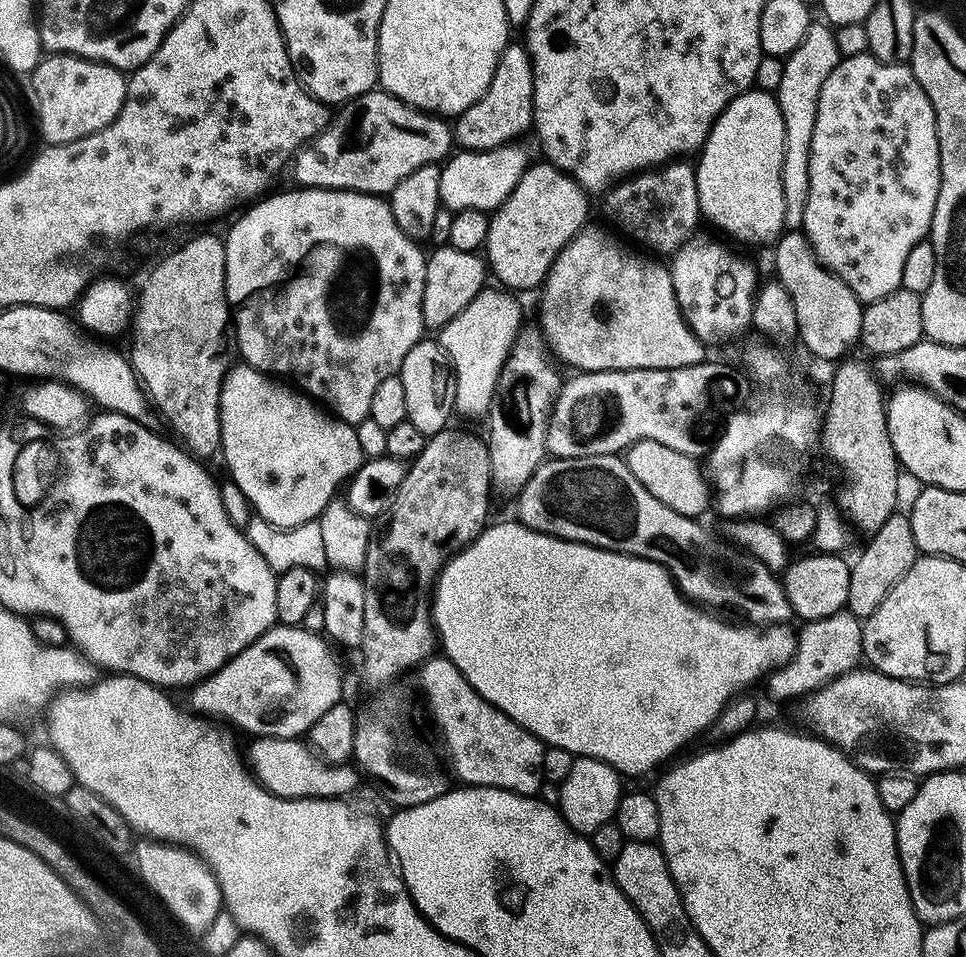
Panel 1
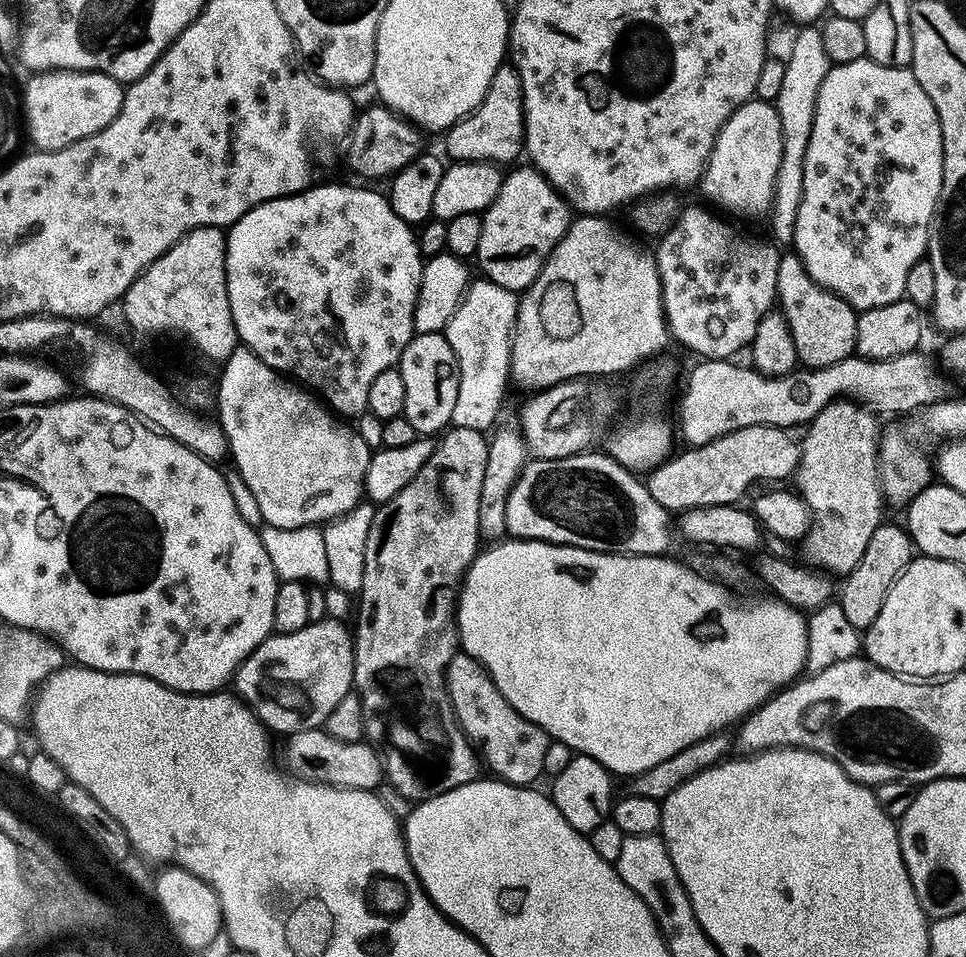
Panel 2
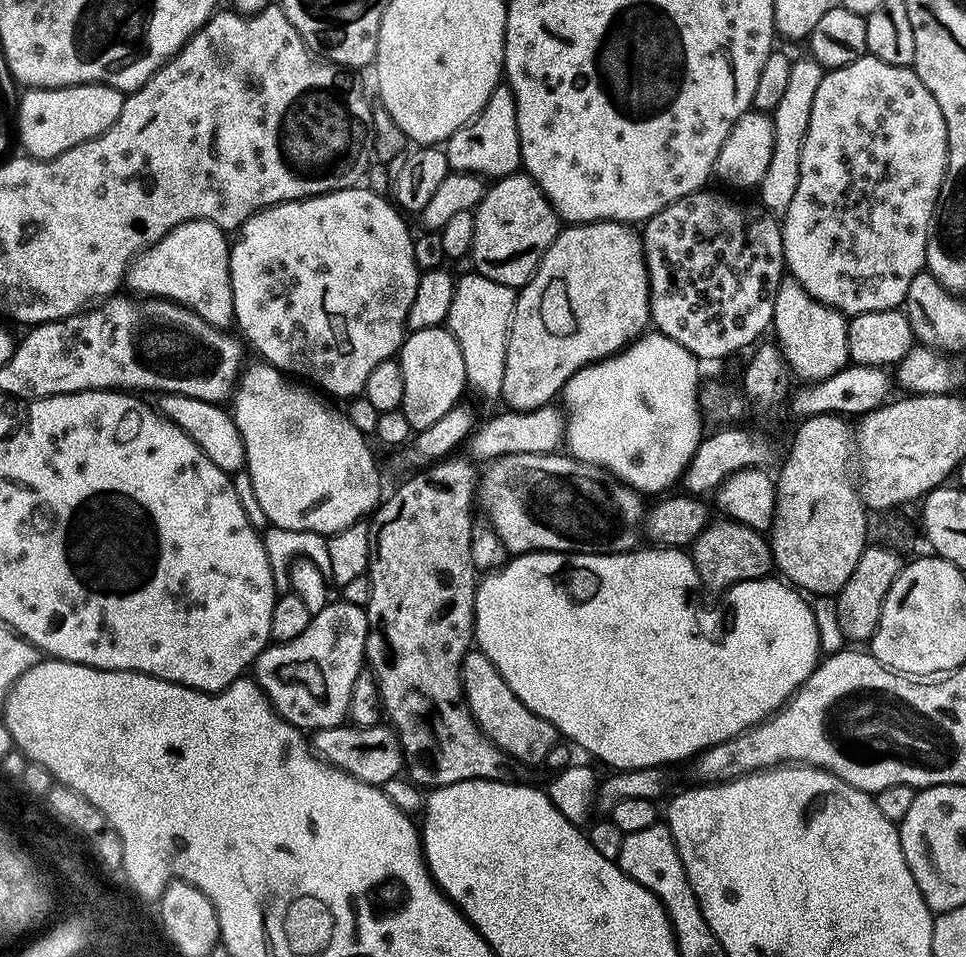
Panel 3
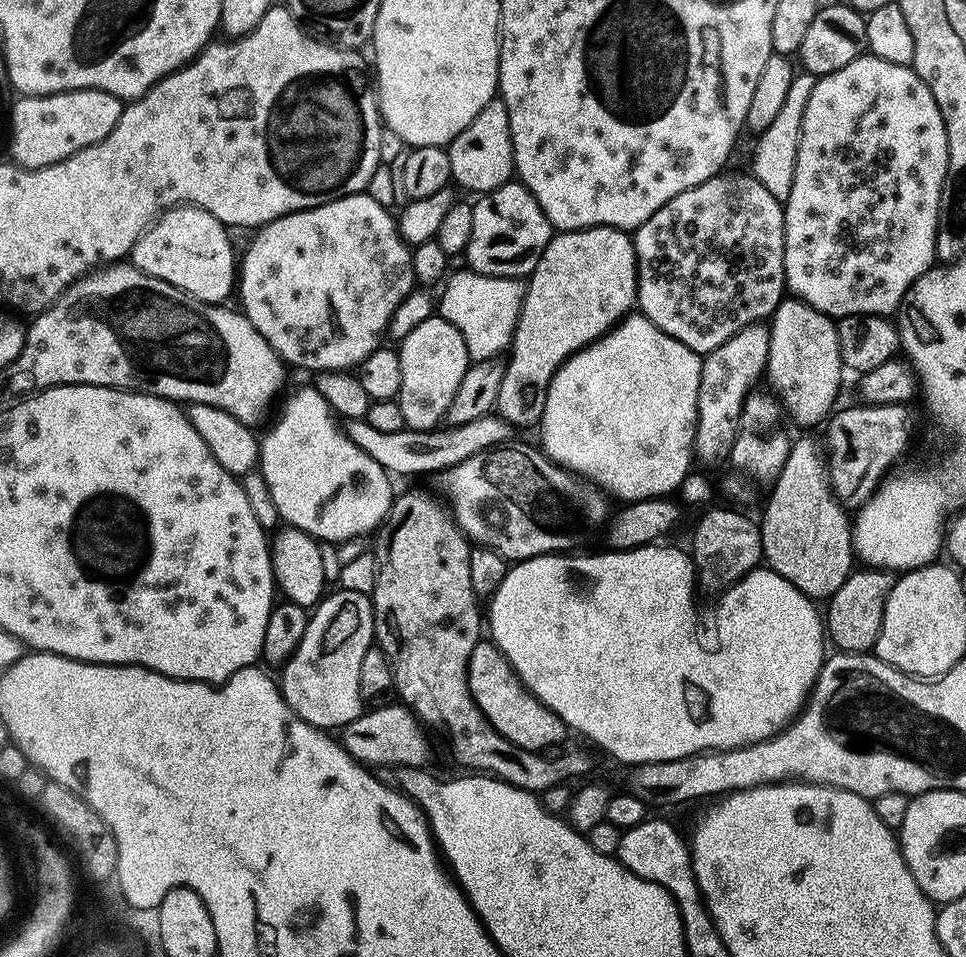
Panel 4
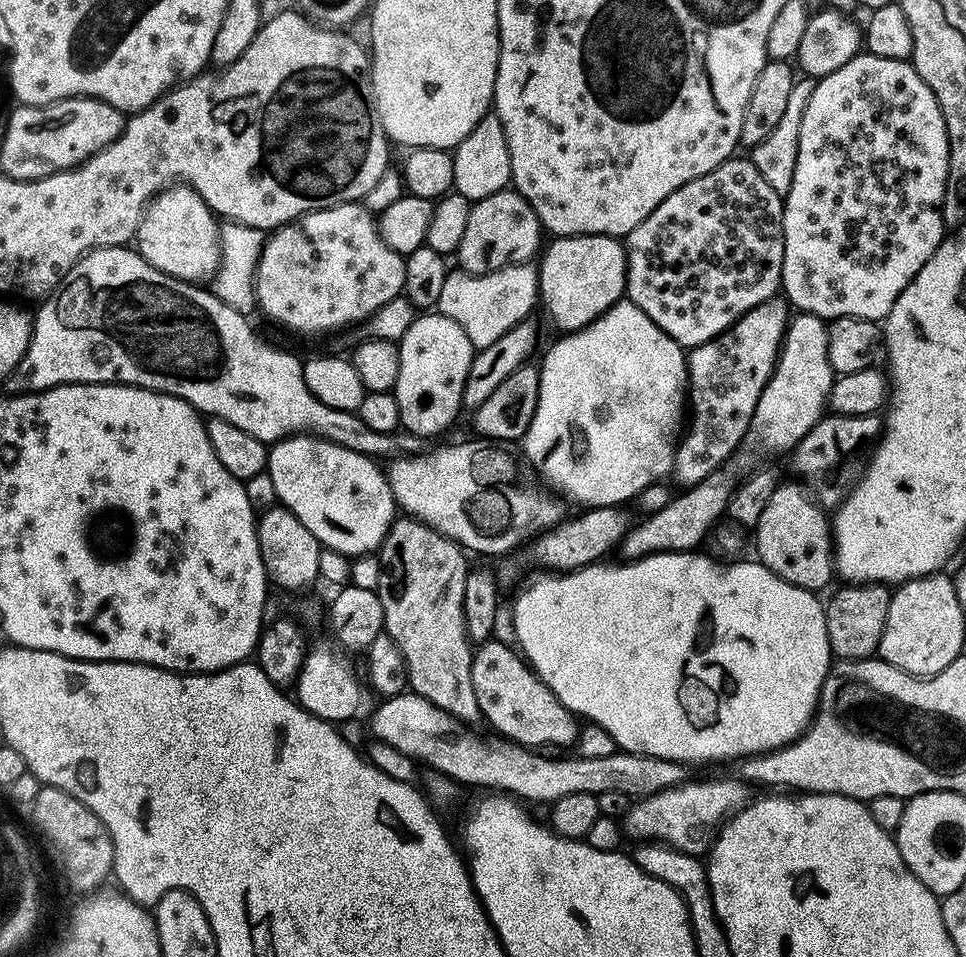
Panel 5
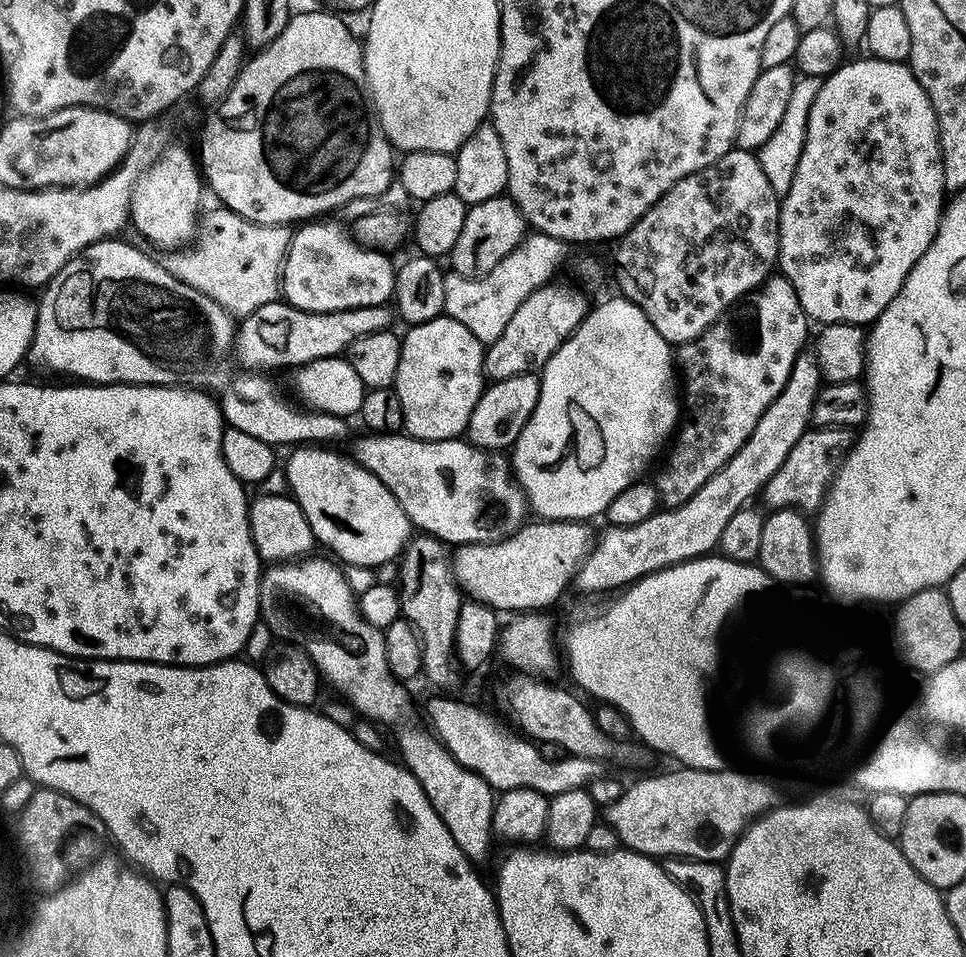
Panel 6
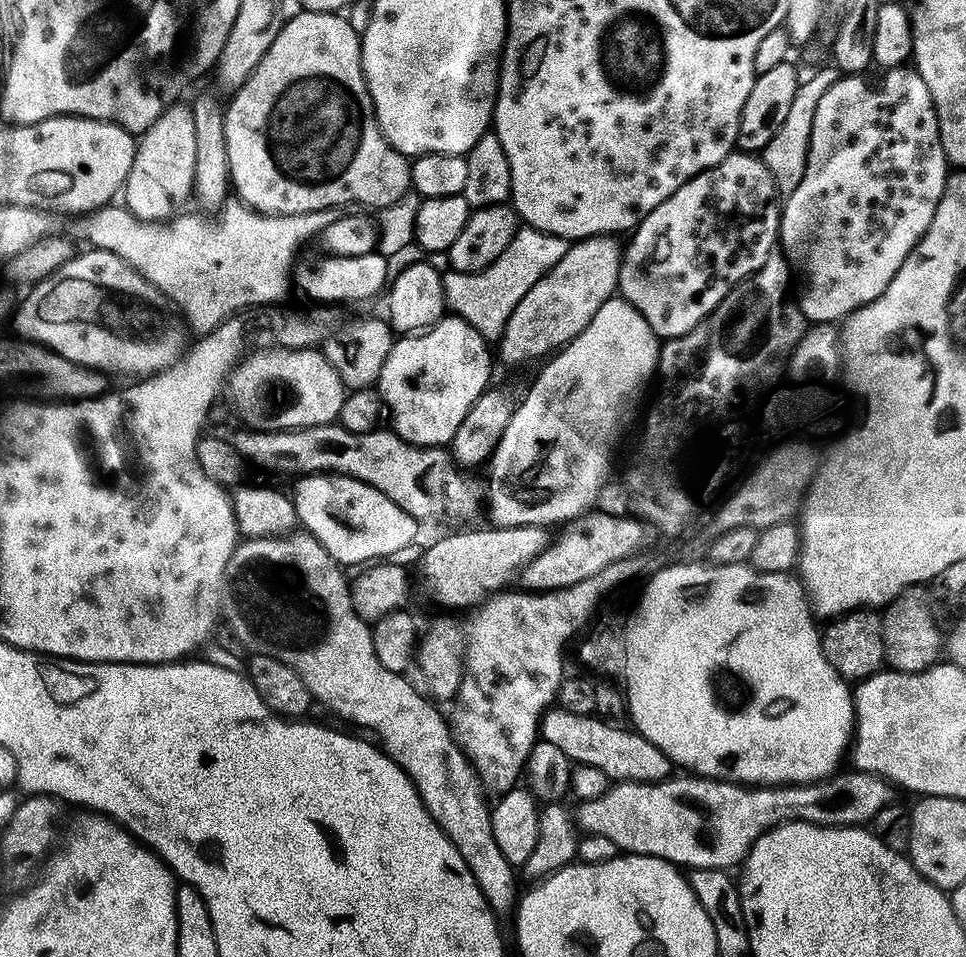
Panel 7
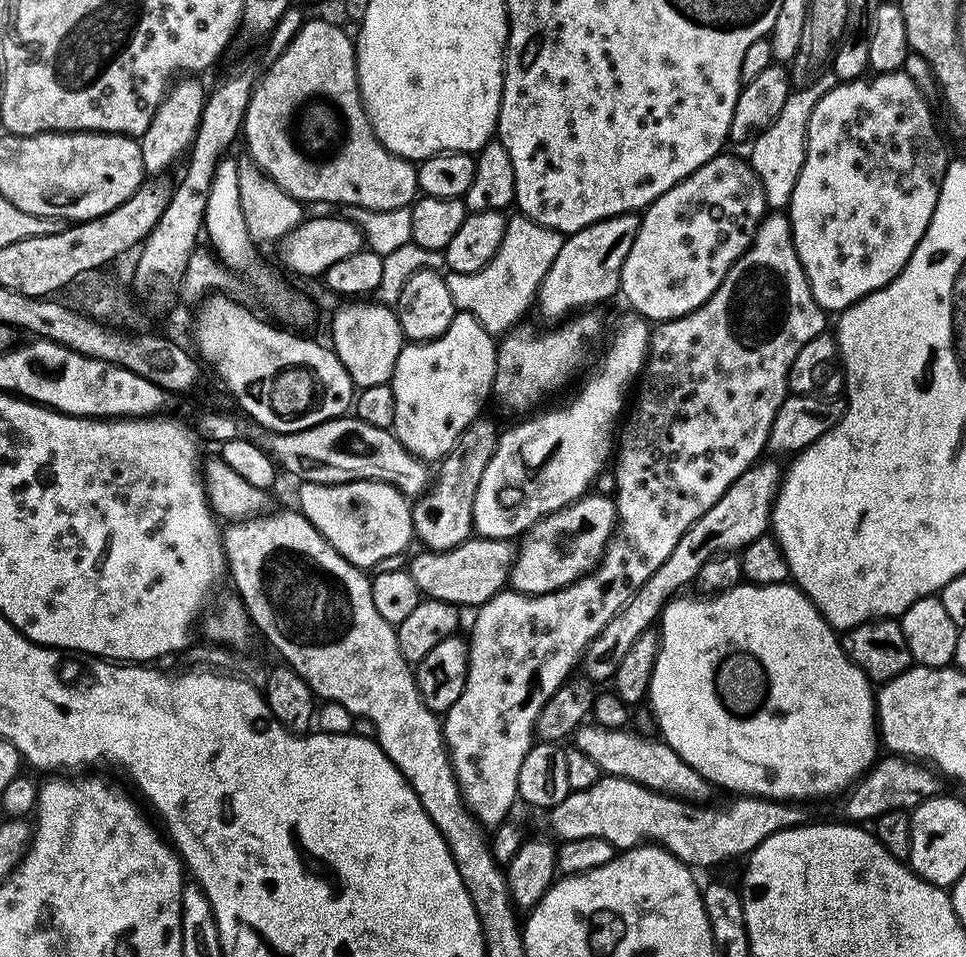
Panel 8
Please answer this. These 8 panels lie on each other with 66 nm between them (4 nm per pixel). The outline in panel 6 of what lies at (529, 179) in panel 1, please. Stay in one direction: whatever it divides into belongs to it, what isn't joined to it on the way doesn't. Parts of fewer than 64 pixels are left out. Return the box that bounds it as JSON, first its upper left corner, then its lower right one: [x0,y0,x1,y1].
[450,194,526,278]

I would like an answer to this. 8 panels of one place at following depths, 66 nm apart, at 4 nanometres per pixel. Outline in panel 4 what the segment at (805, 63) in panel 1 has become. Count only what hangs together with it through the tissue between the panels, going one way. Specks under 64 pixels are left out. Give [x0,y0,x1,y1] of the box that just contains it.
[751,71,817,201]

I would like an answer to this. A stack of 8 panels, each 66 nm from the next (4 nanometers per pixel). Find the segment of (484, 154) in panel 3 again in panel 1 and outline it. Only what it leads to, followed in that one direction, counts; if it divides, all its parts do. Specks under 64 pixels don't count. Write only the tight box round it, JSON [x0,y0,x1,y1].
[454,42,534,152]

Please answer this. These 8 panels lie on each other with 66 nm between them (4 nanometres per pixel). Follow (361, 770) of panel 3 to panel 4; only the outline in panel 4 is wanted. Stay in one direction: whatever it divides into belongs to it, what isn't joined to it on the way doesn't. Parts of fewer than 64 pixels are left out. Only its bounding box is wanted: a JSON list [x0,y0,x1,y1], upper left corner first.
[338,702,432,769]

